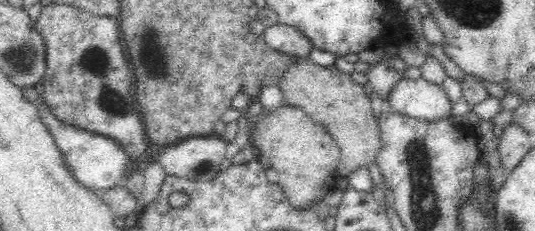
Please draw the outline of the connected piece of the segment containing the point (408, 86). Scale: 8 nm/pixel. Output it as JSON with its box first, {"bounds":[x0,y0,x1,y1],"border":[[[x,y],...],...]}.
{"bounds":[386,78,453,121],"border":[[[403,78],[386,102],[386,108],[393,112],[426,121],[449,118],[453,109],[443,87],[423,78]]]}

